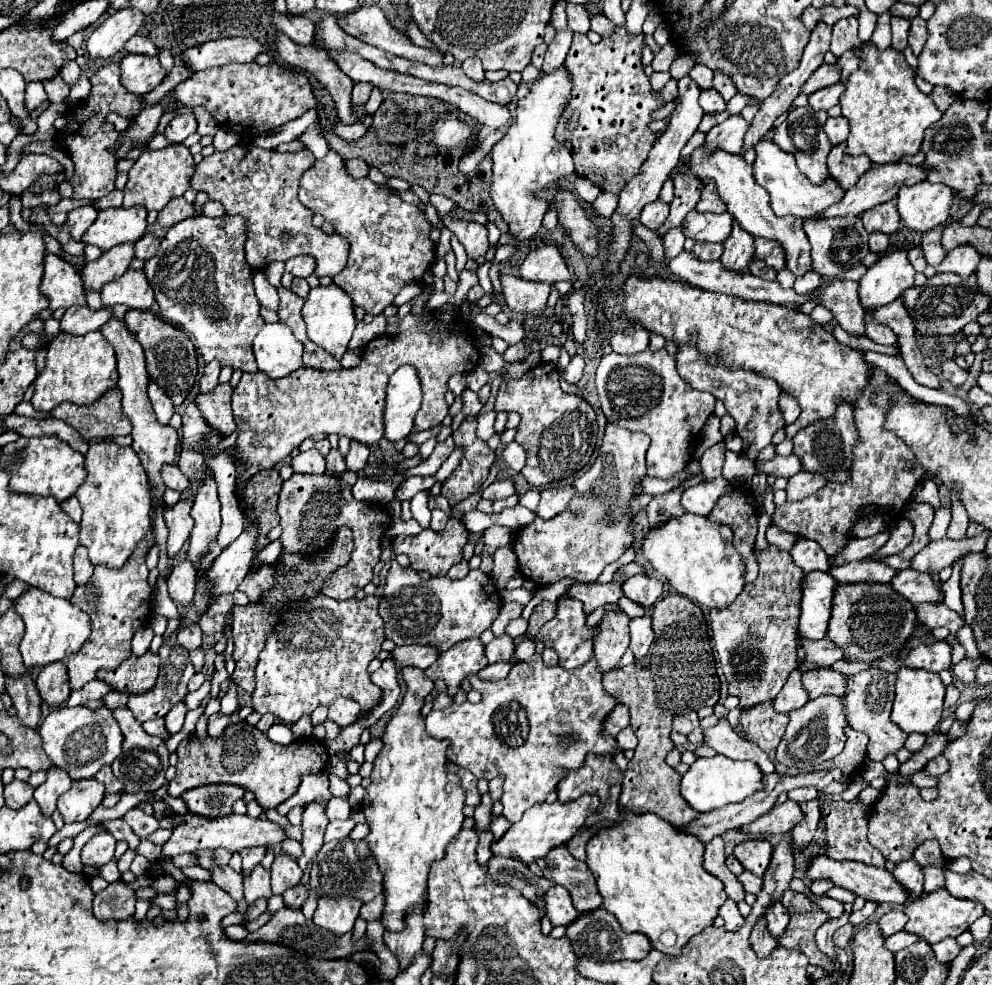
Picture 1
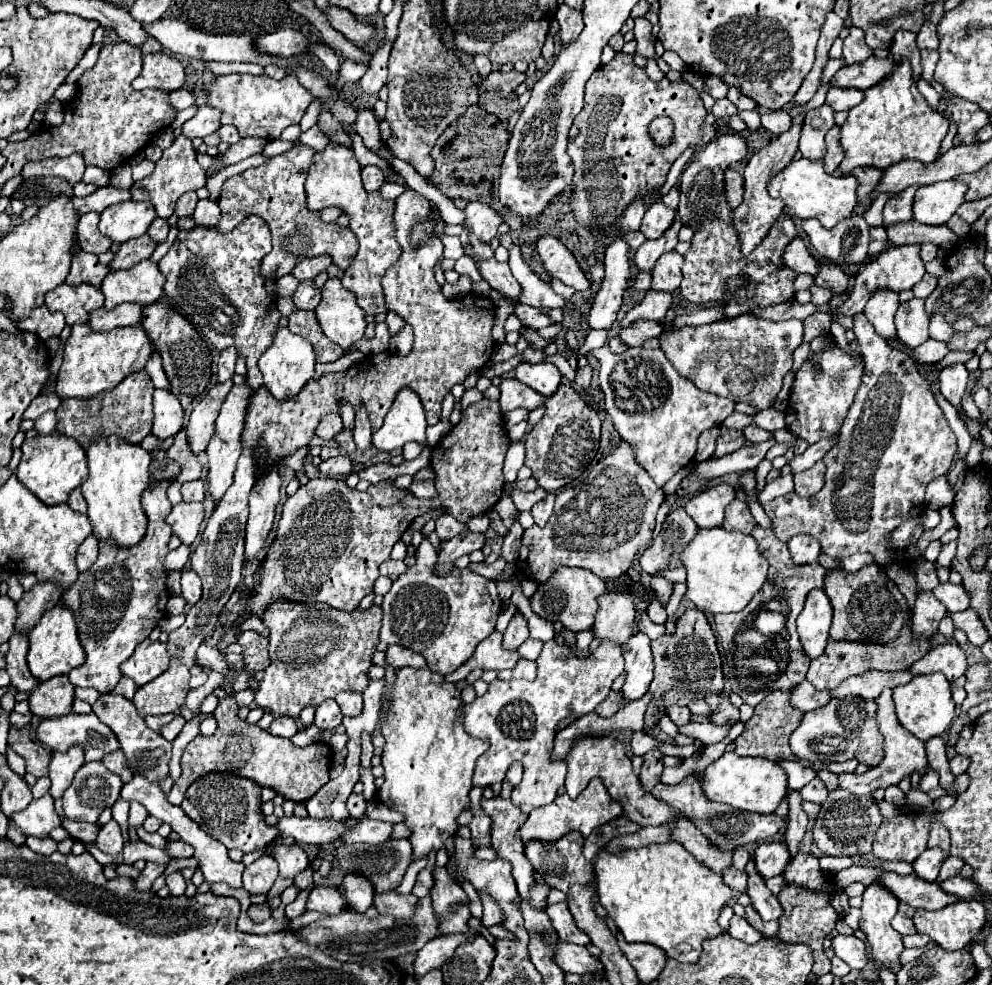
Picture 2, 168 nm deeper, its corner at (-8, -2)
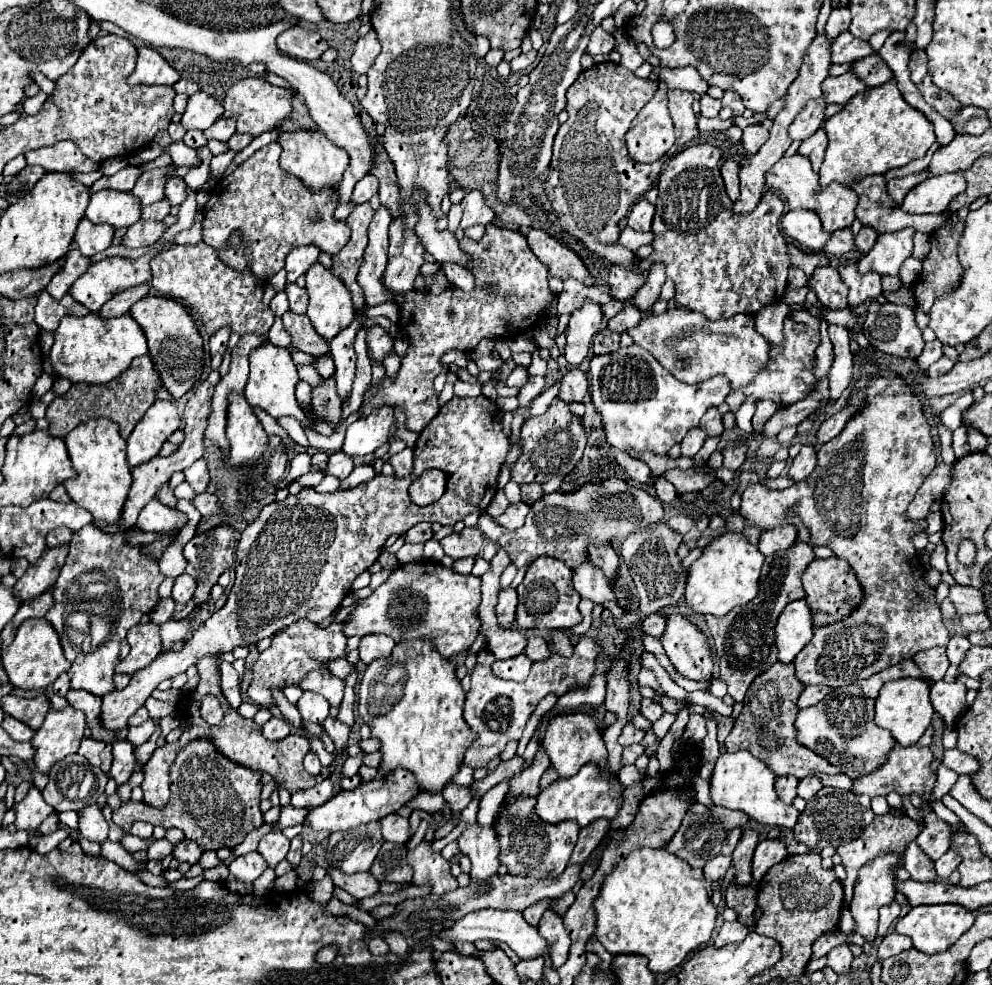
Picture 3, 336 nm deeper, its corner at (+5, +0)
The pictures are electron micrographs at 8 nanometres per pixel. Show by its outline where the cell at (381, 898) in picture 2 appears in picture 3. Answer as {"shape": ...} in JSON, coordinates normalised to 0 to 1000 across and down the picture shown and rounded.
{"shape":[[[332,881],[332,887],[336,891],[336,897],[350,904],[358,914],[382,908],[382,895],[372,885],[362,885],[362,887],[356,887],[356,889],[348,889],[346,885],[342,885],[338,881]]]}

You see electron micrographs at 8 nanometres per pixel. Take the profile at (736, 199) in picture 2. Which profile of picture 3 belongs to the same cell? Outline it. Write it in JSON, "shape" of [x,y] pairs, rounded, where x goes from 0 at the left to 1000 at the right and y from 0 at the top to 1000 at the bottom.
{"shape":[[[731,162],[727,169],[727,179],[731,183],[731,193],[737,203],[745,201],[745,164]]]}

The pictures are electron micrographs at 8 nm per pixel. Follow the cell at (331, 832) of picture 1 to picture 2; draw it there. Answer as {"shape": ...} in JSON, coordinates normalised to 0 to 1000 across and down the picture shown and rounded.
{"shape":[[[365,830],[359,841],[353,841],[353,845],[349,845],[347,855],[349,857],[357,857],[357,855],[383,857],[383,855],[389,855],[395,851],[395,843],[397,843],[397,839],[393,835]]]}

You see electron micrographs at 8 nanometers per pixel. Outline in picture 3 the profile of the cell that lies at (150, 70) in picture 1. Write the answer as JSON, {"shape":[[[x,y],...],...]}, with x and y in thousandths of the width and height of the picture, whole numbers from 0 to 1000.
{"shape":[[[140,49],[138,51],[138,67],[134,75],[128,79],[130,85],[176,85],[182,77],[176,69],[168,65],[168,61],[154,49]]]}

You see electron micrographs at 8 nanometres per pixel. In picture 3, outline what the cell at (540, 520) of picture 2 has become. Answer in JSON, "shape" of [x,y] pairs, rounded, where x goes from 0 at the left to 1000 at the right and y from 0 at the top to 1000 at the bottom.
{"shape":[[[519,510],[519,512],[515,512],[515,514],[509,518],[507,524],[503,524],[503,526],[499,526],[499,528],[501,528],[505,534],[509,534],[509,536],[519,538],[519,536],[525,536],[525,534],[529,532],[531,522],[533,522],[533,512],[531,512],[531,510]]]}

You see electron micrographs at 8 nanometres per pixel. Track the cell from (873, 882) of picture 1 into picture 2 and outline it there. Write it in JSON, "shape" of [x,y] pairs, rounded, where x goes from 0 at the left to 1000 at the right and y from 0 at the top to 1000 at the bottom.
{"shape":[[[893,885],[887,891],[887,897],[891,897],[899,908],[903,908],[905,914],[917,918],[919,922],[948,924],[956,918],[966,916],[966,910],[952,906],[944,895],[933,895],[923,887],[905,889],[901,885]]]}

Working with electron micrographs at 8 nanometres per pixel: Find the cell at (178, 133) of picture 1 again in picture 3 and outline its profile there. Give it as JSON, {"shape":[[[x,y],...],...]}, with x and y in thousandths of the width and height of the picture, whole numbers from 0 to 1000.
{"shape":[[[199,93],[191,99],[191,106],[189,106],[189,112],[182,120],[182,126],[186,128],[186,132],[209,132],[217,122],[221,122],[225,116],[225,108],[209,97],[207,93]]]}

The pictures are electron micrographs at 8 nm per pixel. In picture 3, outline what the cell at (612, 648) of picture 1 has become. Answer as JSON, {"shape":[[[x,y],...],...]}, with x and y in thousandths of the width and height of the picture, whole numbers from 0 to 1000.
{"shape":[[[596,571],[586,573],[578,581],[578,597],[584,601],[586,607],[592,607],[604,615],[608,615],[614,609],[620,609],[620,603],[614,597],[610,585],[606,583],[606,579],[598,577]]]}

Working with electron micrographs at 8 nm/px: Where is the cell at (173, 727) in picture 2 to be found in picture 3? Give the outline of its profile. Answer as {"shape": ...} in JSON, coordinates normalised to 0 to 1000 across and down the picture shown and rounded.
{"shape":[[[150,729],[146,735],[136,737],[136,739],[130,739],[128,749],[130,749],[130,753],[132,753],[134,757],[140,757],[140,755],[144,755],[144,753],[150,751],[150,747],[156,743],[156,739],[158,739],[158,731]]]}

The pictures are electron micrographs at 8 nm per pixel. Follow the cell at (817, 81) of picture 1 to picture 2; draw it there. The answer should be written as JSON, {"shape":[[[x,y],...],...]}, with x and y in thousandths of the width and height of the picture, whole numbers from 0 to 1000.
{"shape":[[[877,57],[875,61],[871,61],[867,65],[847,69],[837,84],[839,87],[867,89],[867,91],[879,89],[881,85],[885,85],[893,77],[897,77],[899,71],[901,71],[901,61]]]}

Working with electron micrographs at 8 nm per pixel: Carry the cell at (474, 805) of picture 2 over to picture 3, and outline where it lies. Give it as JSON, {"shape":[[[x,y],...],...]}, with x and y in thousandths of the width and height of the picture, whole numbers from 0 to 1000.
{"shape":[[[465,776],[465,782],[463,782],[463,786],[457,790],[457,794],[463,796],[463,798],[473,798],[473,796],[477,796],[477,782],[475,782],[473,778]]]}

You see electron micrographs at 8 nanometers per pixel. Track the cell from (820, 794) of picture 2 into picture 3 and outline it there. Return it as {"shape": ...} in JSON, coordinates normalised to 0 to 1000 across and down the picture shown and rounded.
{"shape":[[[822,788],[816,790],[807,790],[805,792],[805,800],[803,800],[803,808],[807,808],[809,812],[818,812],[828,800],[828,794]]]}

